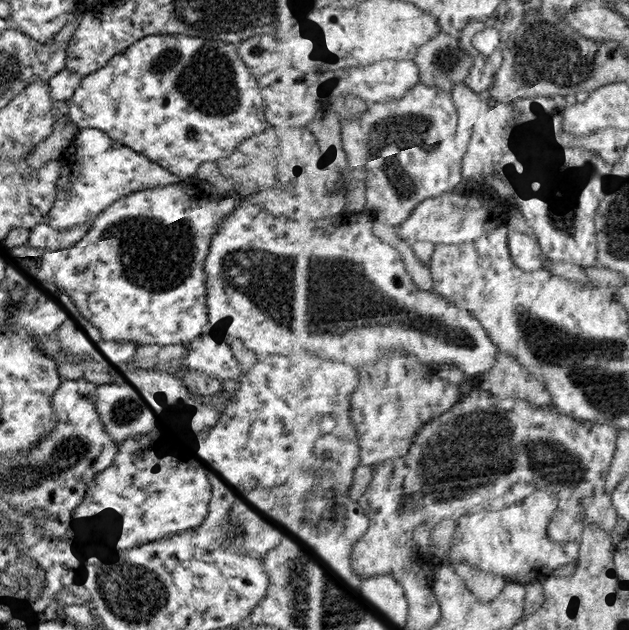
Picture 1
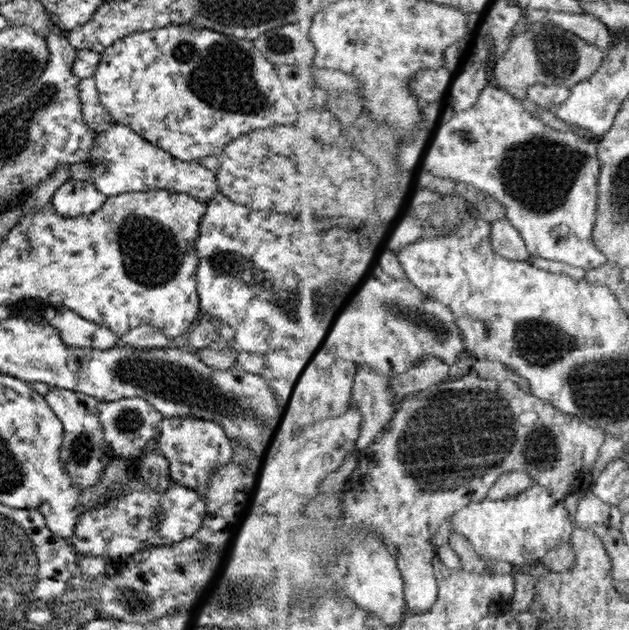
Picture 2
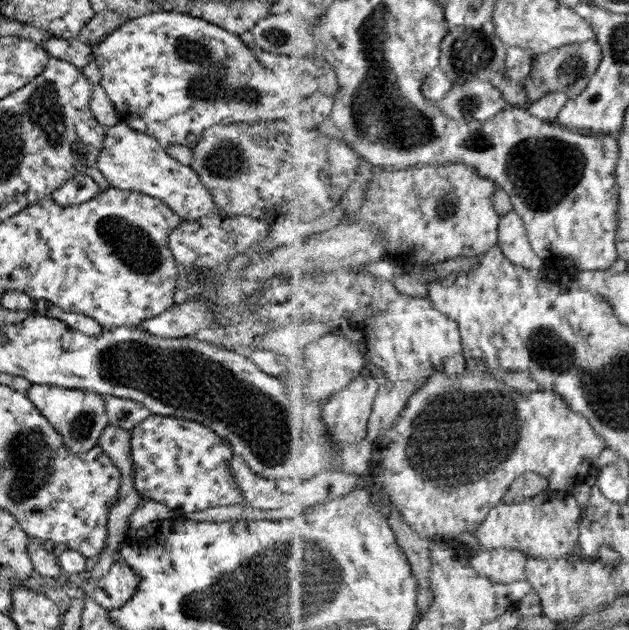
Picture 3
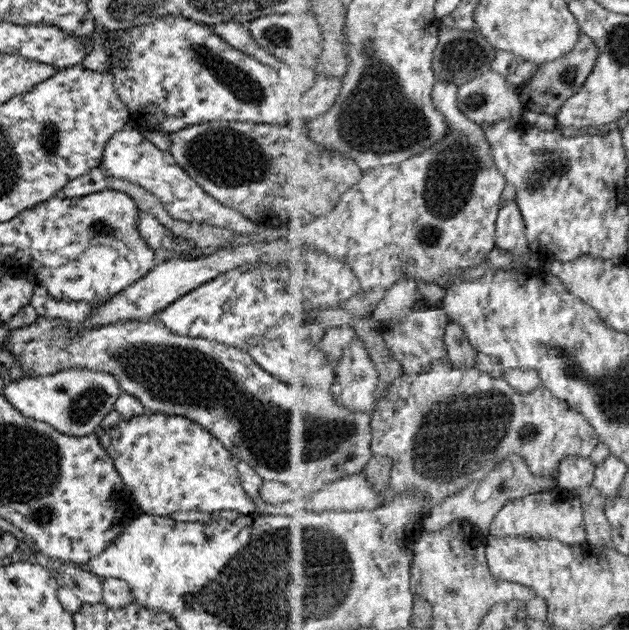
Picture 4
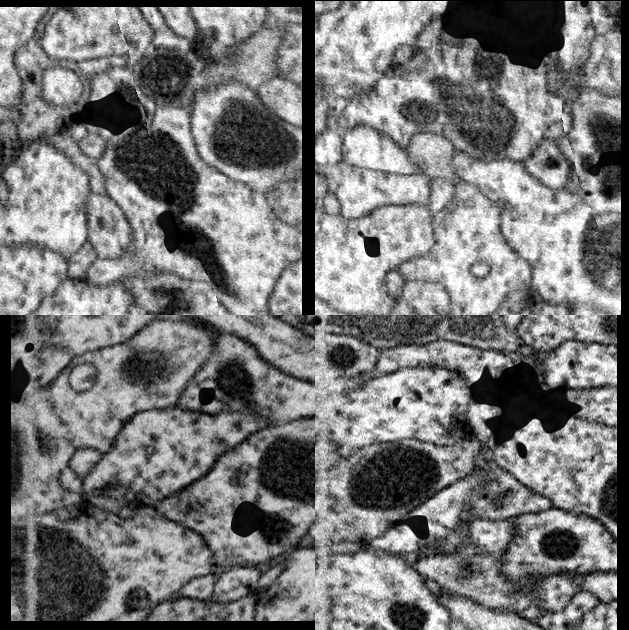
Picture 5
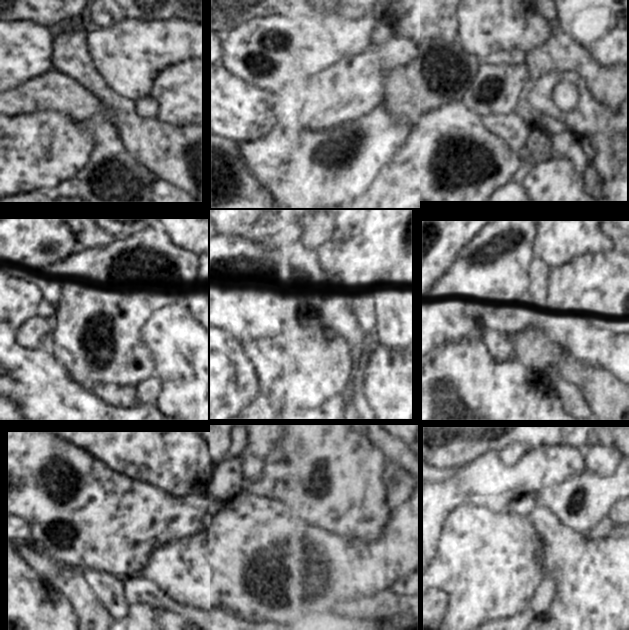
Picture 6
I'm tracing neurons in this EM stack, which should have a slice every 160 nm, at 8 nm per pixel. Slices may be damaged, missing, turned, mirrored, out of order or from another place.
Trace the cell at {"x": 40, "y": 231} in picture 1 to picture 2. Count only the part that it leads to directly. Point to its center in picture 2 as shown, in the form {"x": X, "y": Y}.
{"x": 77, "y": 198}

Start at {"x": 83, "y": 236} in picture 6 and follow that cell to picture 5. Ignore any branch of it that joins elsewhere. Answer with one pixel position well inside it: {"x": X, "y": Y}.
{"x": 493, "y": 537}

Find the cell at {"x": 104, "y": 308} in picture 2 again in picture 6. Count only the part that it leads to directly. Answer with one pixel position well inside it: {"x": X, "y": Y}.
{"x": 37, "y": 238}

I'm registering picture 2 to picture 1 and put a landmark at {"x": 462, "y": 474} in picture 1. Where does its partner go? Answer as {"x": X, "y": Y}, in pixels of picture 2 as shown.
{"x": 452, "y": 466}

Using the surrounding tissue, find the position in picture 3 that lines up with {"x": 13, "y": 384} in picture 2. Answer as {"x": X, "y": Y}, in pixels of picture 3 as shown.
{"x": 8, "y": 382}

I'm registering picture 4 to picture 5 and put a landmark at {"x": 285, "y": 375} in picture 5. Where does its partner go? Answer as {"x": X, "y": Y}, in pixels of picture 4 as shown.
{"x": 41, "y": 378}

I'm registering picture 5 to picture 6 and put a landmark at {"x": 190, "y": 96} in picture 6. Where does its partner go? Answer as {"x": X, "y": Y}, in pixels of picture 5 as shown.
{"x": 418, "y": 415}

